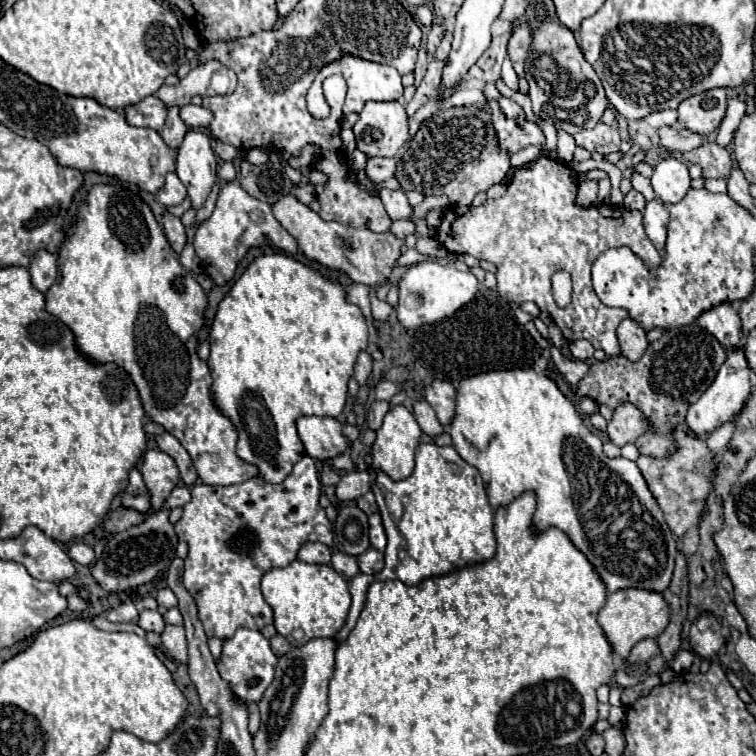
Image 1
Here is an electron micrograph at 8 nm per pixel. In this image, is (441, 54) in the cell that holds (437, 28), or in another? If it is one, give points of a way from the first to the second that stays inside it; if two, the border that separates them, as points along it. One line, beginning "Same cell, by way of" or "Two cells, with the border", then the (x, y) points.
Two cells, with the border (432, 57), (435, 53), (435, 50), (438, 48), (438, 45), (440, 45), (440, 43), (442, 42), (442, 39), (444, 38), (446, 31), (449, 28)

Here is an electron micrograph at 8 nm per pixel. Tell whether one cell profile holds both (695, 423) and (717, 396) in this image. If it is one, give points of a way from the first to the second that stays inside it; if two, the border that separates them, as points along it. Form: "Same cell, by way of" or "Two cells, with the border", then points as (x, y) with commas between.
Same cell, by way of (706, 417)

